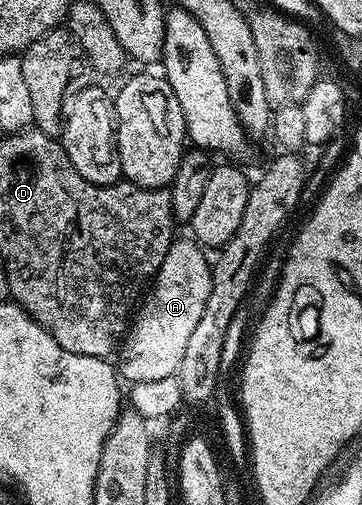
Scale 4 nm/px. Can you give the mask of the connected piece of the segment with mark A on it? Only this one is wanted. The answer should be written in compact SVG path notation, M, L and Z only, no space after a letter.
M174 240L169 245L167 256L152 279L149 299L147 294L140 303L119 347L115 369L126 383L161 380L164 377L172 379L179 368L179 360L183 360L191 331L199 325L203 308L207 308L213 279L211 262L205 259L206 251L196 241L188 241Z

